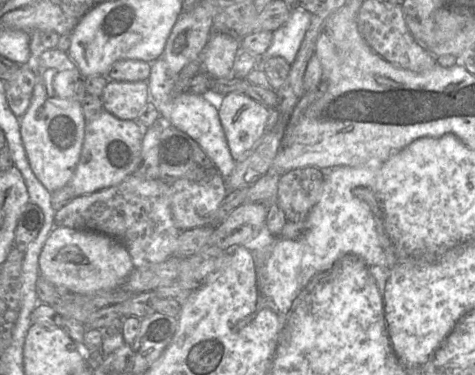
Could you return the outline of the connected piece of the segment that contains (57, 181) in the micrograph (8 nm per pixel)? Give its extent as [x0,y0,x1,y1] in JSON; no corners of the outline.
[20,75,86,193]

